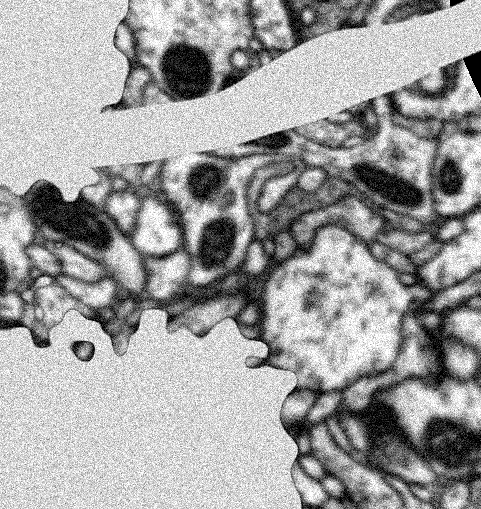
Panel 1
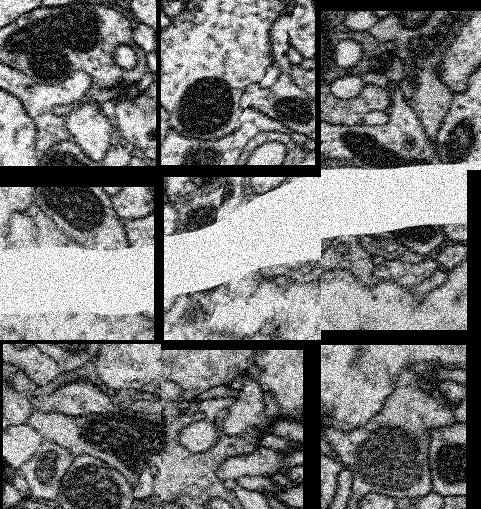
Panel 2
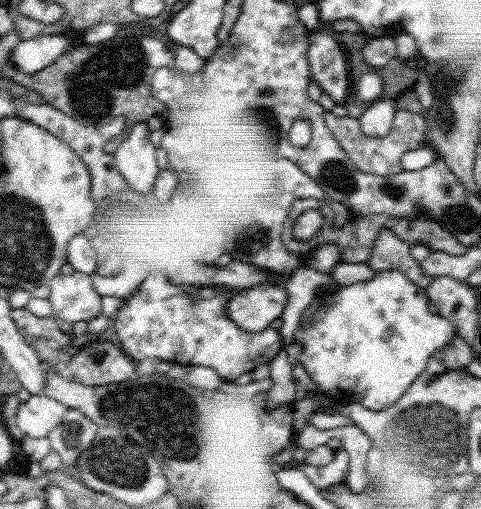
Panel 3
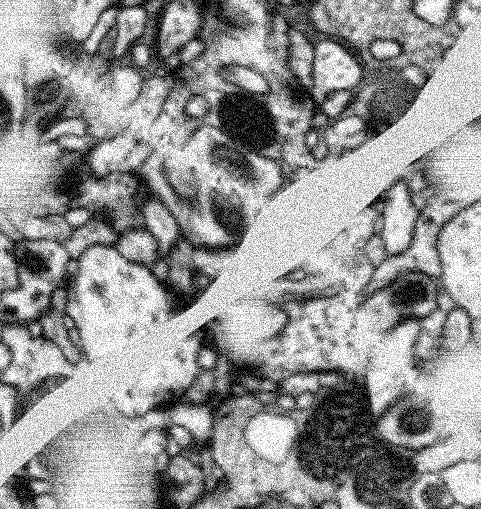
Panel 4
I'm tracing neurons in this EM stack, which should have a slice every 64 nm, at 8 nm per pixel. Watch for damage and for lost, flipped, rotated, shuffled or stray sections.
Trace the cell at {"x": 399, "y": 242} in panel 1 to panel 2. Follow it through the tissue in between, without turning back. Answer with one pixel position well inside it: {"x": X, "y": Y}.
{"x": 410, "y": 274}

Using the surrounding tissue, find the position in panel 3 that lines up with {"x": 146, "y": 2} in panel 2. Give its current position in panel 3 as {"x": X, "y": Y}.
{"x": 184, "y": 30}

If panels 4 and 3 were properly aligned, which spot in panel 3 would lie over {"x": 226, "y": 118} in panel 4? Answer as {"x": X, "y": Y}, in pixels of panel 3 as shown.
{"x": 275, "y": 142}

